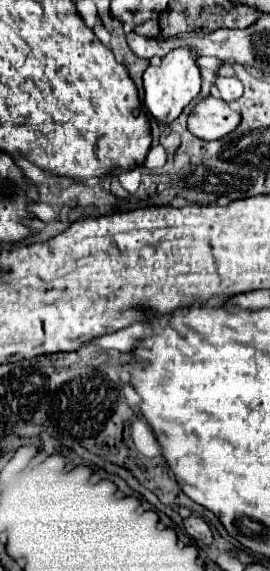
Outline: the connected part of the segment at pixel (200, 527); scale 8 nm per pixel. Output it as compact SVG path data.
M198 516L186 518L186 520L184 520L184 528L186 528L188 536L194 538L196 542L202 542L202 544L210 546L212 540L214 540L214 538L212 538L212 528L210 528L202 518L198 518Z

